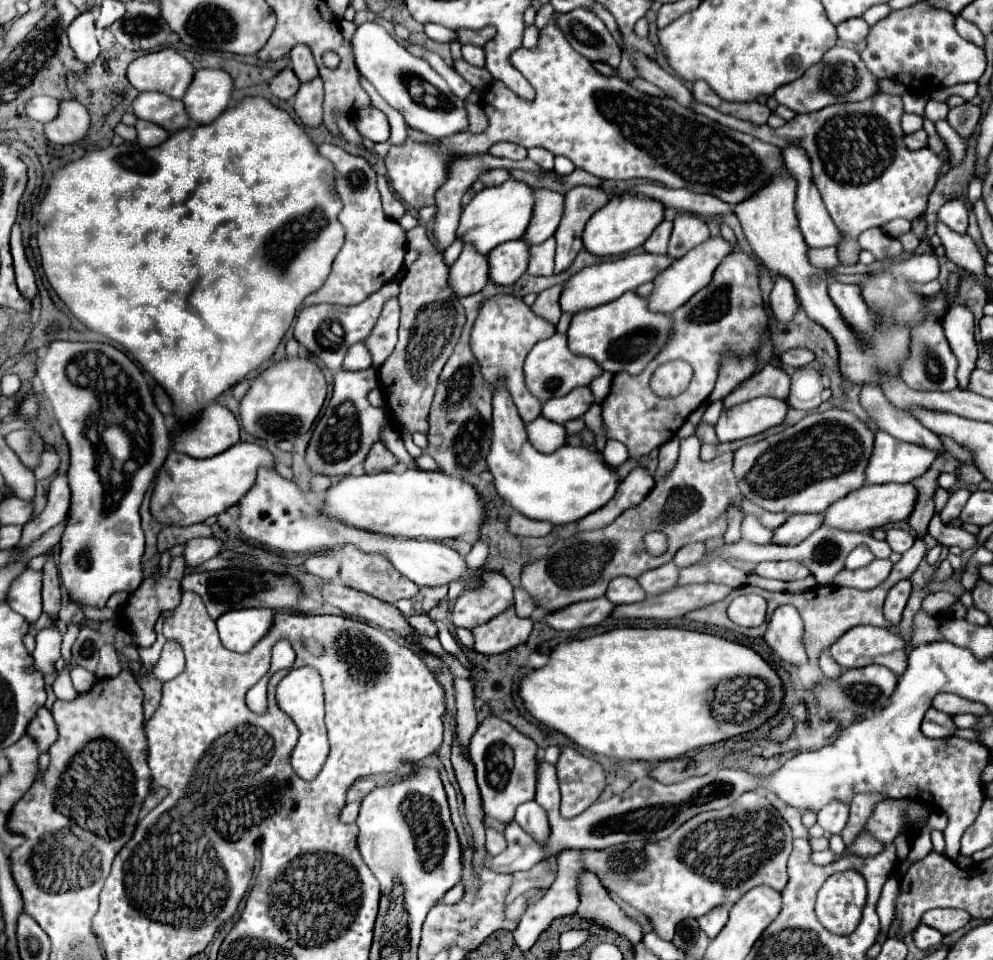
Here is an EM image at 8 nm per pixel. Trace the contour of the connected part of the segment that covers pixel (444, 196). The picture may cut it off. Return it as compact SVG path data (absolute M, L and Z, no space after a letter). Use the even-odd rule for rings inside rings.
M474 154L474 156L458 156L458 158L452 158L450 164L448 164L448 178L446 182L438 188L436 192L436 208L438 208L438 214L436 214L436 224L434 224L434 236L436 240L440 242L442 248L448 248L454 240L456 240L456 228L458 228L458 222L460 222L460 198L464 196L464 192L472 186L474 180L478 180L478 176L486 170L492 170L492 168L522 168L522 170L538 170L538 164L534 164L530 158L524 158L524 160L508 160L508 158L496 158L492 154Z

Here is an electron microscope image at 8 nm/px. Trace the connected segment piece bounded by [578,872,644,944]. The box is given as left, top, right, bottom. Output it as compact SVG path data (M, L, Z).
M583 872L579 878L578 892L580 895L580 908L578 914L598 922L600 926L612 928L618 934L626 936L632 944L638 944L642 940L642 926L628 918L622 908L610 898L604 886L600 886L600 880L592 872Z

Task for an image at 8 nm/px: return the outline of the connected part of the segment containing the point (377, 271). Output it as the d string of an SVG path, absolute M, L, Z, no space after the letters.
M320 144L318 152L322 158L334 164L334 188L344 204L338 220L344 226L346 240L338 256L334 258L332 272L324 286L304 300L304 306L314 304L340 304L352 306L378 292L384 284L392 282L402 270L406 254L406 232L398 222L390 222L382 210L380 194L376 188L376 174L368 162L360 156L352 156L334 144Z

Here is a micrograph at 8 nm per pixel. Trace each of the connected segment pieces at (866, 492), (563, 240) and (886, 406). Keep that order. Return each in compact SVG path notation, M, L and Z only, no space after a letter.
M866 484L860 490L848 494L848 498L834 502L824 512L824 524L836 526L842 530L856 530L856 532L874 530L874 528L886 526L890 522L908 520L912 510L914 510L916 498L918 498L918 490L912 484L876 484L876 486Z
M574 186L566 194L566 212L554 234L556 238L556 266L554 274L564 272L574 262L582 246L576 246L576 240L582 238L584 226L590 216L608 202L608 196L602 188L596 186Z
M864 384L860 390L860 404L880 430L888 432L890 436L902 442L912 442L912 444L928 446L932 450L940 450L940 454L946 456L946 450L938 440L938 436L928 428L924 428L910 412L892 406L878 386Z

